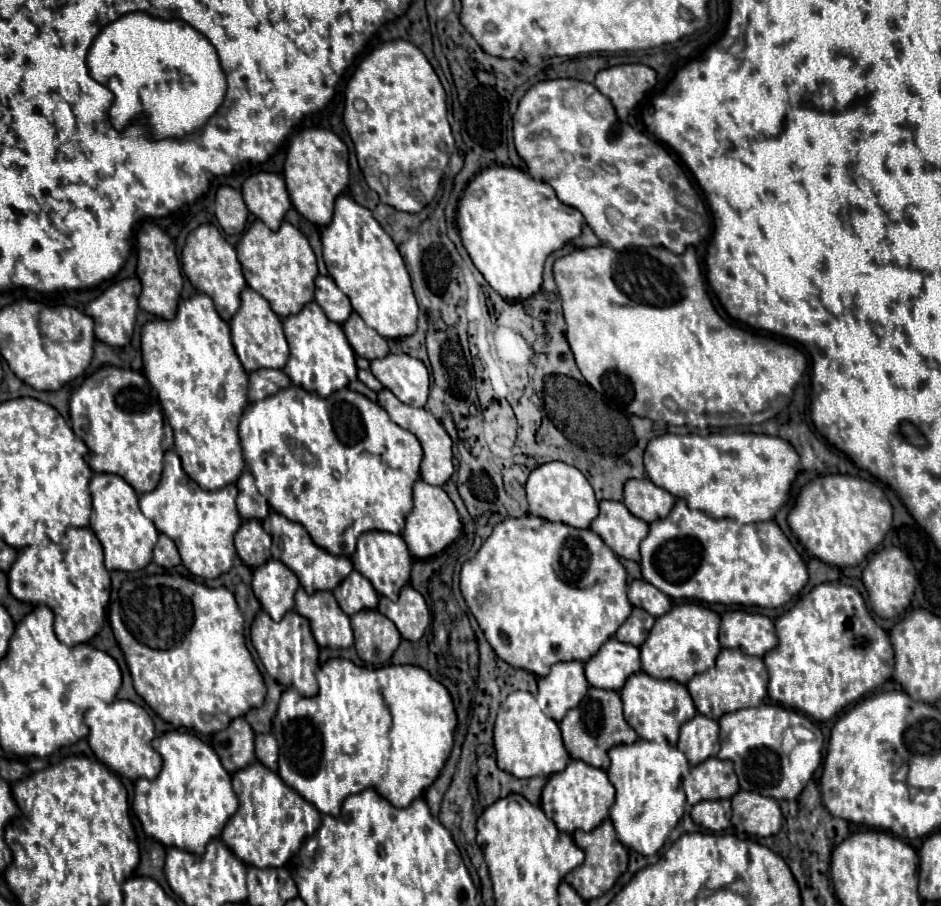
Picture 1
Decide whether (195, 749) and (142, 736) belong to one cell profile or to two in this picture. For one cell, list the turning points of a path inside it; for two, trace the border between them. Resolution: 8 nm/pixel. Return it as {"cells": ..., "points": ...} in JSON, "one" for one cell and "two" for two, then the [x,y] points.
{"cells":"two","points":[[136,782],[140,779],[154,780],[163,767],[163,759],[152,745],[157,734]]}

